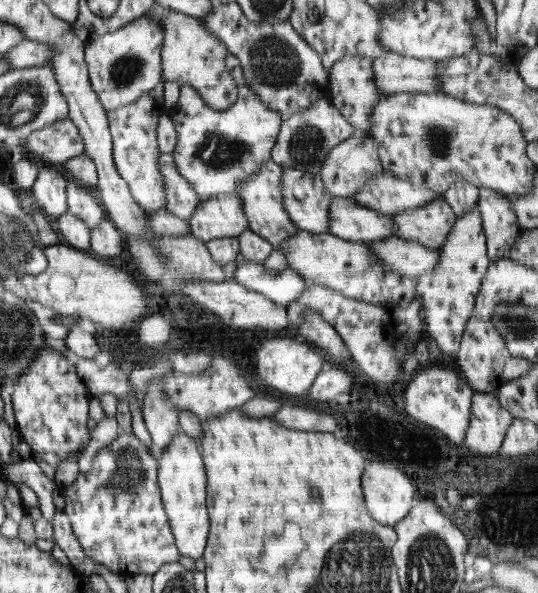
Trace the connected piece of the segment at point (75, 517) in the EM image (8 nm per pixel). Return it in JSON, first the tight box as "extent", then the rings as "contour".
{"extent":[61,430,181,576],"contour":[[[120,430],[111,446],[99,450],[89,467],[79,471],[77,480],[67,488],[61,489],[67,504],[63,512],[69,518],[73,534],[85,555],[112,572],[126,576],[153,575],[163,565],[181,559],[174,540],[174,531],[170,528],[169,516],[162,502],[159,457],[160,454],[155,453],[153,446],[147,448],[135,434]]]}

